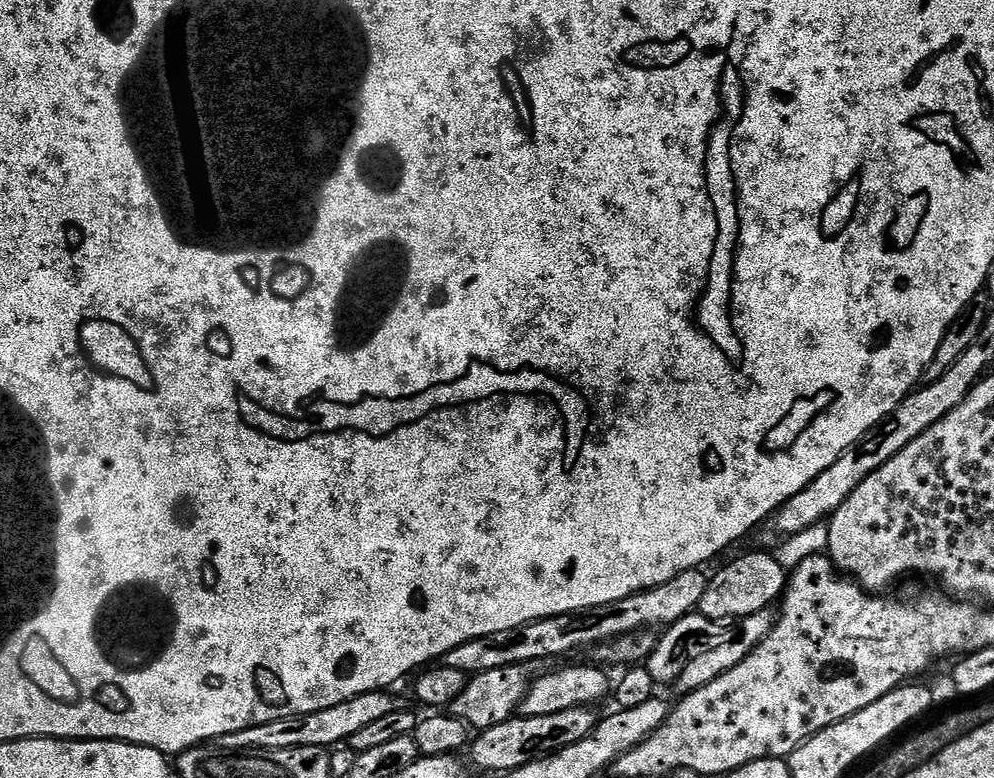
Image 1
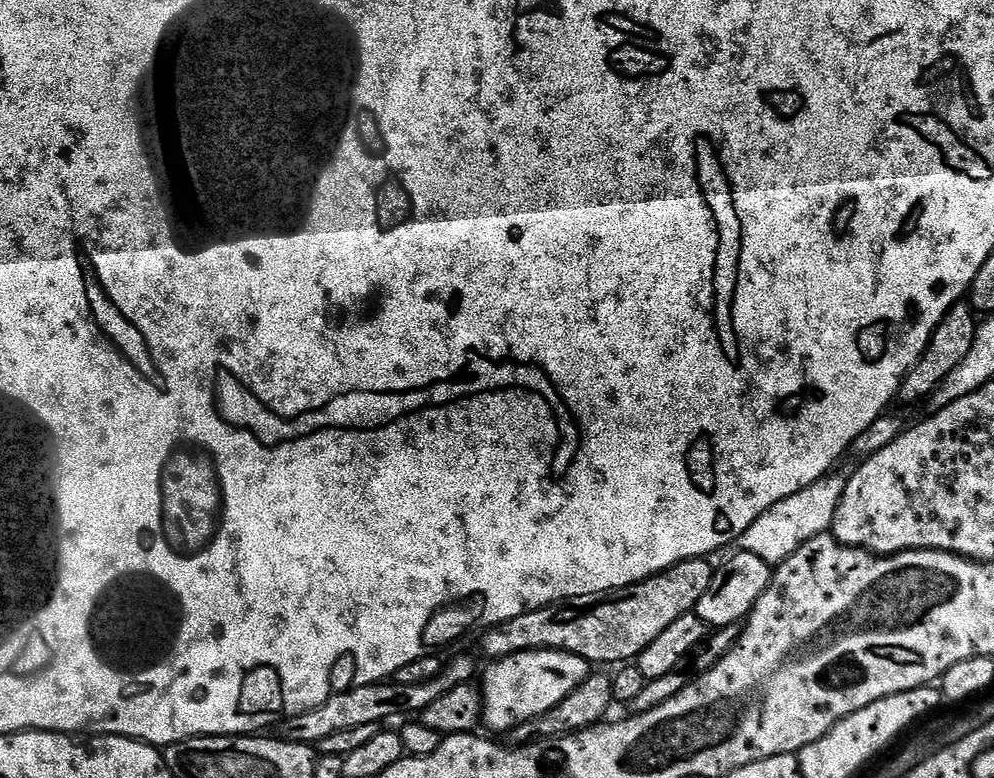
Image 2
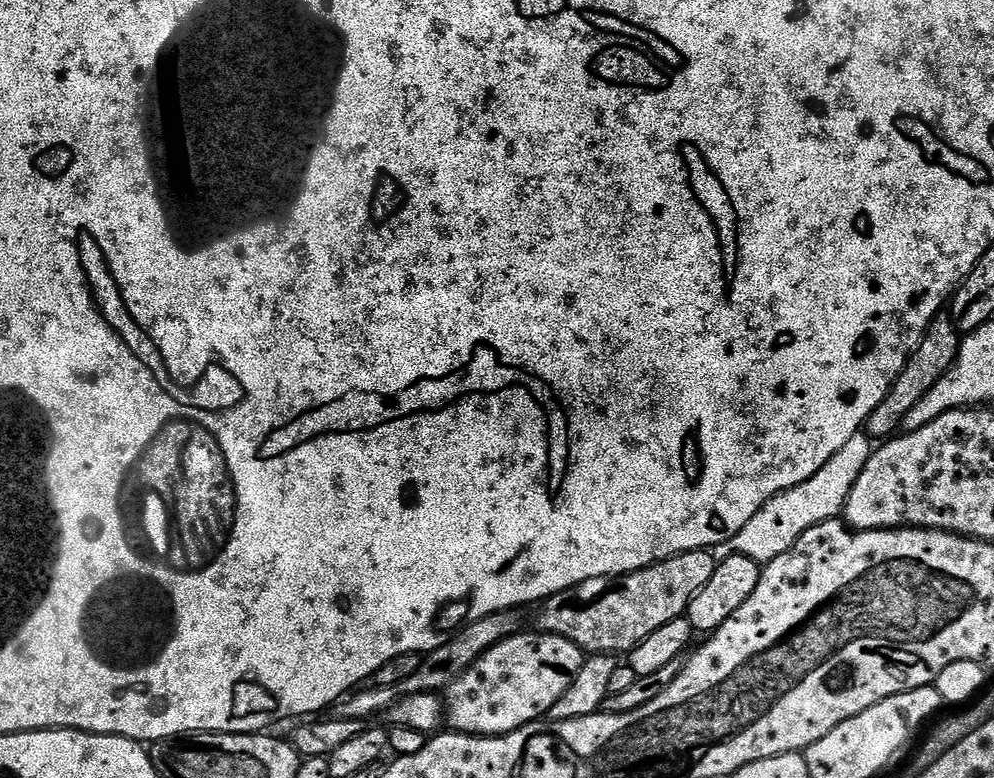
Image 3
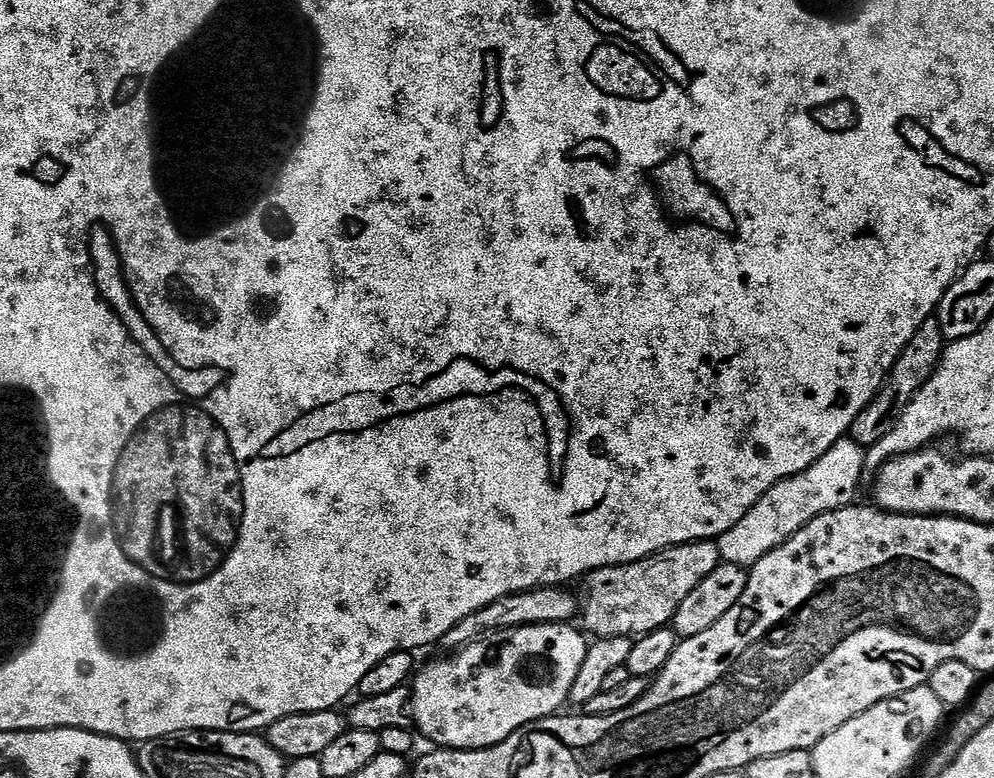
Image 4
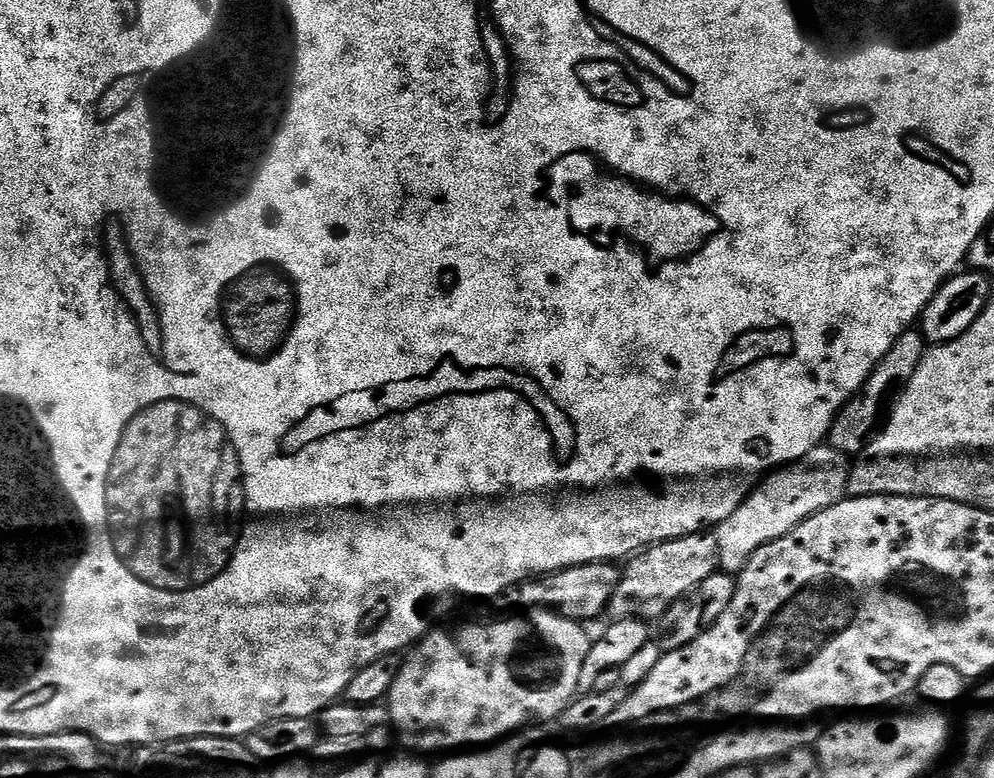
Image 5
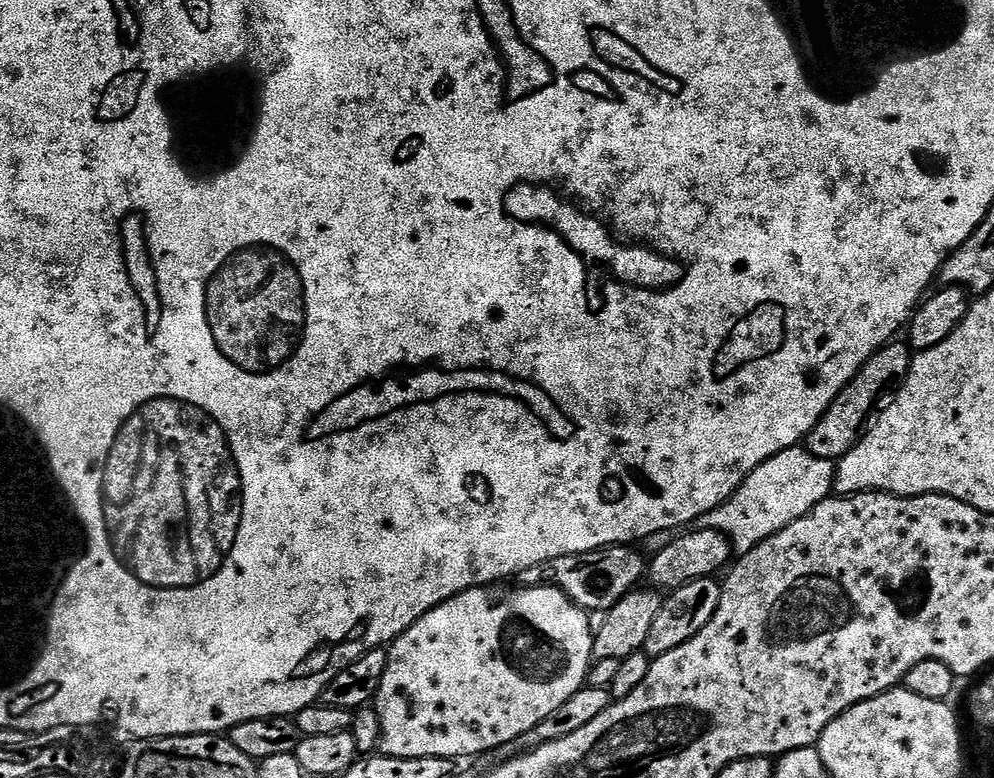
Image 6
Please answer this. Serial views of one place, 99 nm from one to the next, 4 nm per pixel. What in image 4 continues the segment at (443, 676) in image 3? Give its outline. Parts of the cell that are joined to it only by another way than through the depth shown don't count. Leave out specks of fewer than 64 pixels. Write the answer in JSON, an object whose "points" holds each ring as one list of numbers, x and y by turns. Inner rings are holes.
{"points":[[553,586,550,588,532,588,529,592,515,592,509,596,498,598,490,602,482,610,474,610,458,626,446,630,446,634,440,641,439,647,448,648,447,650,459,650,466,647,467,644,473,644,475,640,480,640,489,632,505,632,508,628,525,628,535,624,566,624,575,621,578,613,581,611,582,604,571,592,568,586]]}

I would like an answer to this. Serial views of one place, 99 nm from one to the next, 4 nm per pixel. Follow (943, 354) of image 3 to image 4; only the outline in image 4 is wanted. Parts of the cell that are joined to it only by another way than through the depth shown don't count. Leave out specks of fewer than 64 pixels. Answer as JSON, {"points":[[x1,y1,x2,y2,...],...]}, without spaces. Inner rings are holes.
{"points":[[929,318,926,322,922,322,922,326,918,326,914,338,906,346,906,350,902,350,898,362,894,362,878,395,867,404,862,414,858,414,858,418,854,418,851,440,858,442,858,446,862,446,865,450,882,442,882,438,886,438,886,434,892,432,897,418,902,414,902,410,906,410,914,394,918,394,918,390,922,390,922,386,926,386,926,382,934,374,945,347,946,341,936,319]]}

